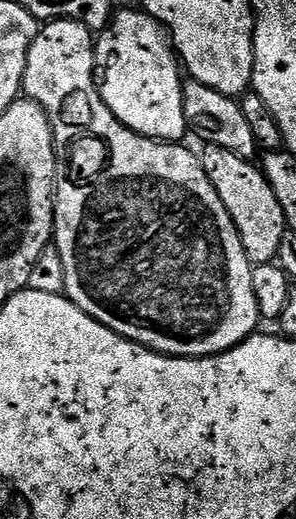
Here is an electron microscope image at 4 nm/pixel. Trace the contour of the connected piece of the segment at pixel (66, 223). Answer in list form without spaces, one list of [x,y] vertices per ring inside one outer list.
[[[55,18],[39,31],[28,50],[28,62],[22,79],[22,92],[25,99],[33,100],[42,108],[53,110],[61,104],[71,104],[78,113],[70,112],[66,116],[66,140],[59,139],[56,144],[57,151],[67,156],[58,162],[58,183],[54,193],[54,234],[53,247],[58,247],[58,256],[62,259],[62,272],[66,275],[65,295],[69,303],[77,306],[82,312],[90,315],[103,328],[112,330],[115,336],[126,336],[131,342],[143,344],[151,352],[160,352],[171,358],[209,358],[226,352],[243,344],[249,336],[259,331],[260,317],[256,290],[252,288],[252,274],[254,265],[246,256],[244,246],[240,242],[240,234],[224,206],[220,202],[220,194],[212,186],[208,174],[202,169],[202,161],[186,148],[178,148],[174,142],[155,142],[145,136],[138,135],[131,128],[125,128],[117,118],[108,110],[98,93],[96,82],[96,69],[94,67],[95,37],[91,29],[81,24],[79,20],[63,20]]]

